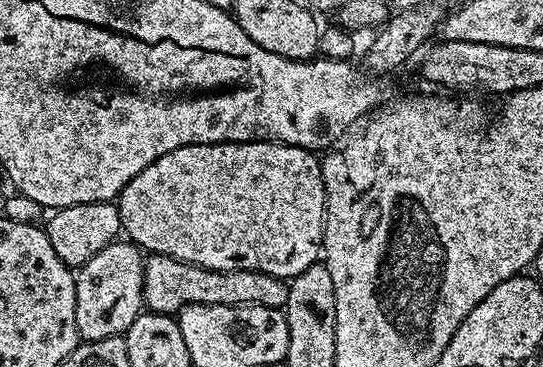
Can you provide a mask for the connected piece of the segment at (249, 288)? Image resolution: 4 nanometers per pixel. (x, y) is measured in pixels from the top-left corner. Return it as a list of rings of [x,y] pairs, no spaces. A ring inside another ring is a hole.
[[[147,254],[144,262],[144,289],[142,302],[147,312],[155,315],[174,315],[190,303],[208,305],[264,305],[285,308],[288,301],[289,282],[259,271],[209,271],[184,261],[176,261],[167,255]]]

